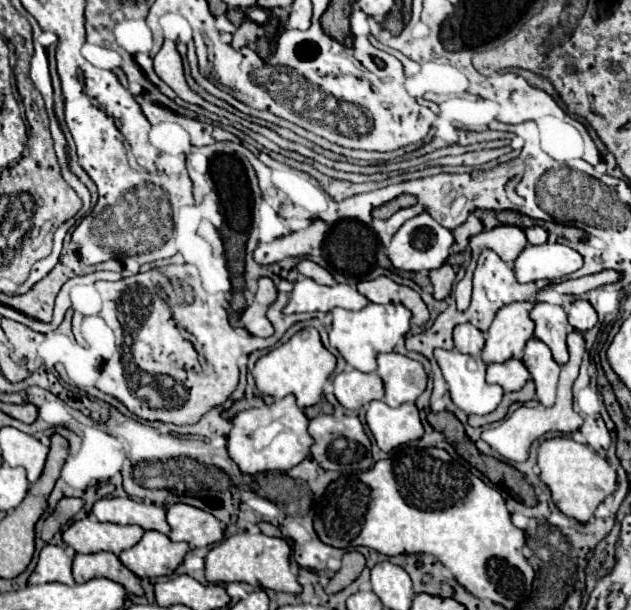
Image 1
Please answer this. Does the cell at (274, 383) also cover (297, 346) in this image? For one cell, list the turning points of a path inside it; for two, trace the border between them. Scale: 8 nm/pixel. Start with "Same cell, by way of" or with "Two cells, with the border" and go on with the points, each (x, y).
Same cell, by way of (288, 377)

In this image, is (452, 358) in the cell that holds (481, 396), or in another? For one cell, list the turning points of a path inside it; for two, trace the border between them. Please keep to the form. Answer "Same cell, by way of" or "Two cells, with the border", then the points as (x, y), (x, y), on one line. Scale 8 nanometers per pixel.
Same cell, by way of (468, 378)

